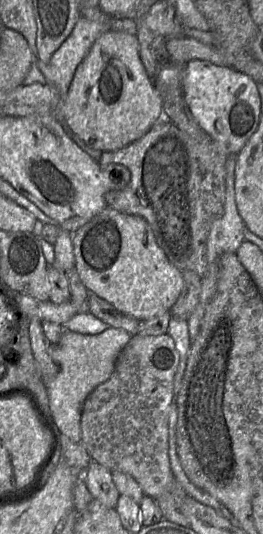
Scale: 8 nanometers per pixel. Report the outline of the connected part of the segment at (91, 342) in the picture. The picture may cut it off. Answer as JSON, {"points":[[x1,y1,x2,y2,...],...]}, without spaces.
{"points":[[111,326,96,335,65,330,59,342,51,345,51,356,58,366,58,371,53,381,47,386,49,410,62,433,62,439,82,442,81,416,84,403,97,386,111,377,120,352,132,336,123,329]]}

